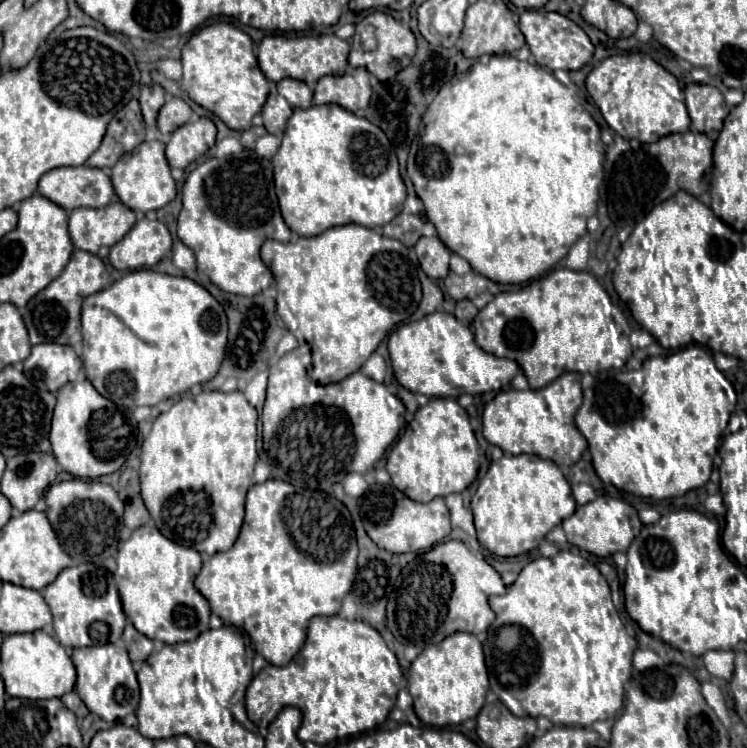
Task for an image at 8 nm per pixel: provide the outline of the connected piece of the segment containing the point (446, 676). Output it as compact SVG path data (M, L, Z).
M456 632L438 644L426 646L412 662L408 672L408 690L412 694L413 709L428 726L454 726L468 718L476 718L484 706L488 686L482 644L468 632Z

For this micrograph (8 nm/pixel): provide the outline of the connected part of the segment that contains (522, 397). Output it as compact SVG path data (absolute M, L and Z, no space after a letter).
M564 372L540 390L502 390L484 408L484 438L510 454L536 454L558 466L570 466L580 460L586 448L586 438L574 424L574 414L580 404L582 386L578 372Z

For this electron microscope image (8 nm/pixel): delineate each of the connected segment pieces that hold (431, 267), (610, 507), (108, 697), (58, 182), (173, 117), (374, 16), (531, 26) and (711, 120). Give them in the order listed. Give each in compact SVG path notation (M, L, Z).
M420 238L414 246L422 270L438 280L448 274L448 260L450 260L450 250L440 242L440 238Z
M598 496L596 500L588 502L584 506L578 506L576 512L562 522L562 528L564 528L570 544L574 544L580 550L586 550L590 554L606 558L618 550L626 552L632 538L636 538L636 534L640 534L642 522L638 518L638 512L624 500L610 498L610 496Z
M104 644L104 646L88 646L88 648L74 648L72 662L78 672L76 692L80 694L82 702L88 706L90 712L98 714L106 722L122 720L124 716L132 714L140 700L136 672L128 658L126 648Z
M90 166L52 168L40 178L38 192L68 212L74 208L80 208L80 206L106 206L114 198L114 186L112 186L110 176L104 170L90 168Z
M170 98L158 112L158 130L162 134L174 132L178 126L188 122L192 116L192 108L182 98Z
M372 12L362 22L356 24L356 34L352 36L352 50L350 50L350 66L364 66L370 74L374 74L380 82L394 78L404 66L410 64L412 56L416 54L416 38L410 28L402 26L390 14Z
M526 10L520 14L520 30L526 38L526 44L530 46L530 52L534 54L534 60L548 68L548 70L578 70L582 68L594 54L594 46L586 32L574 24L570 18L558 14L558 12L546 12L546 10Z
M688 84L686 90L686 108L692 118L692 126L698 132L714 132L722 128L722 122L728 114L728 106L718 88L706 84Z

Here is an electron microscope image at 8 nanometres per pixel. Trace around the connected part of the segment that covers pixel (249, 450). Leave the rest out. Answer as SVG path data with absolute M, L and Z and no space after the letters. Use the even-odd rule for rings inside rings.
M236 378L236 392L222 392L220 388L208 390L203 384L200 394L178 395L170 398L167 404L158 402L156 406L136 408L122 408L116 404L123 411L128 423L137 423L137 432L144 431L148 436L142 444L142 464L138 472L142 498L152 520L166 538L190 546L198 552L216 554L232 548L244 520L246 492L250 486L257 484L259 451L256 448L256 438L260 412L246 400L246 394L244 390L240 390L238 382L240 380Z

